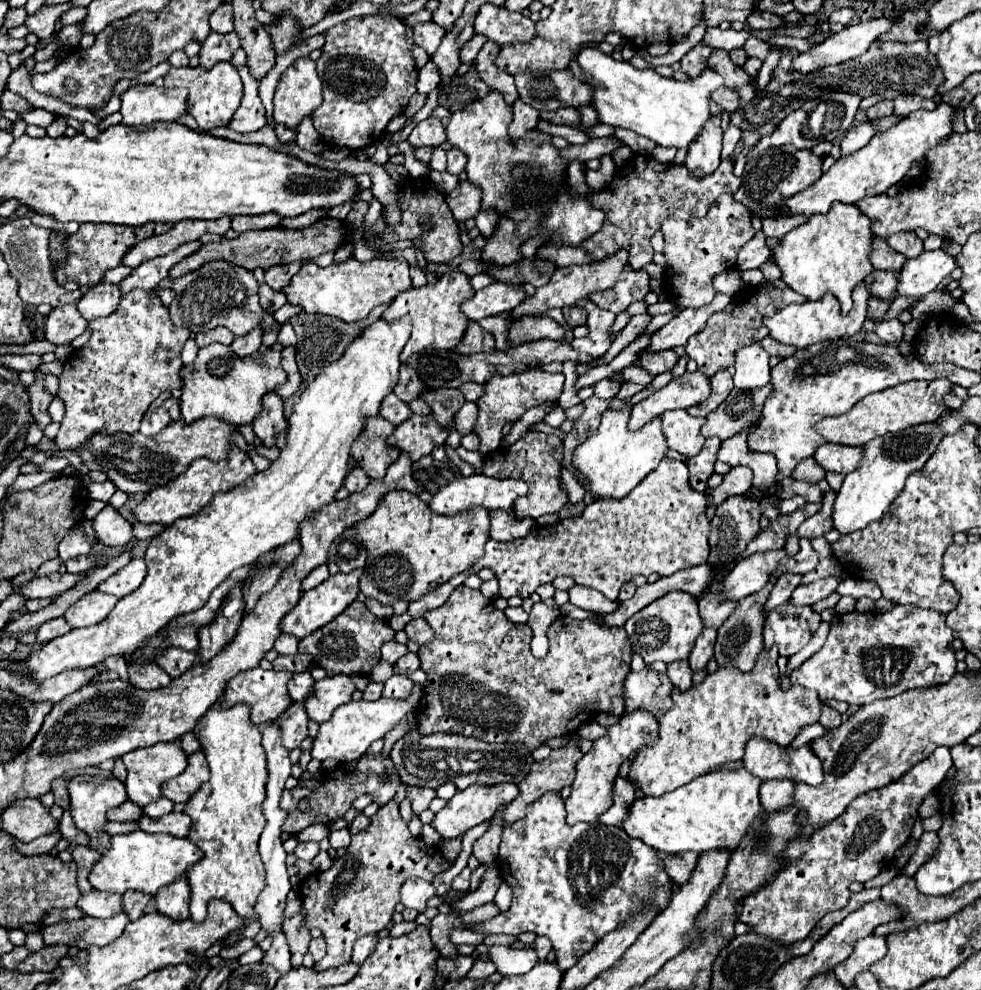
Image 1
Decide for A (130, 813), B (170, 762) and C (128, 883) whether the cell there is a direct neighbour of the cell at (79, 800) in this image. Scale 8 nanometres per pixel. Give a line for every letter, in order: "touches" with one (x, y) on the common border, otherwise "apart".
A: touches (112, 807)
B: touches (126, 790)
C: touches (108, 846)

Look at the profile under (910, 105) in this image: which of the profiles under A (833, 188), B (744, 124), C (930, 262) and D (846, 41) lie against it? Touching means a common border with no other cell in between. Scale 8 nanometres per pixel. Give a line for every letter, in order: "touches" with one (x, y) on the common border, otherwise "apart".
A: touches (923, 109)
B: touches (915, 94)
C: apart
D: apart

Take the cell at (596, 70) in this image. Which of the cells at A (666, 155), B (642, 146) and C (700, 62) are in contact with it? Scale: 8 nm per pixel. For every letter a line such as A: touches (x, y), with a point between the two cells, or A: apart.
A: touches (668, 146)
B: touches (638, 134)
C: touches (699, 74)

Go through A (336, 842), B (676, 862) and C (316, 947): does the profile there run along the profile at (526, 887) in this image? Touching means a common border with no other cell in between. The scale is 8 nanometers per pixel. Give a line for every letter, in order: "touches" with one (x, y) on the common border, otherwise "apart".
A: apart
B: touches (666, 873)
C: apart

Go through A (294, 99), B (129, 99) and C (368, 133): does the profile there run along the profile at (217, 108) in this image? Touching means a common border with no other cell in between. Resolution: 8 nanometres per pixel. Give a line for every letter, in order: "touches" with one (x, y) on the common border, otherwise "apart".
A: apart
B: touches (187, 94)
C: apart

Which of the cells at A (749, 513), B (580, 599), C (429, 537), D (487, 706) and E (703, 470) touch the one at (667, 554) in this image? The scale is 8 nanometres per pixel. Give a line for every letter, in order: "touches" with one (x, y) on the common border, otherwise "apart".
A: touches (708, 541)
B: touches (596, 590)
C: touches (454, 575)
D: touches (444, 601)
E: touches (689, 482)

